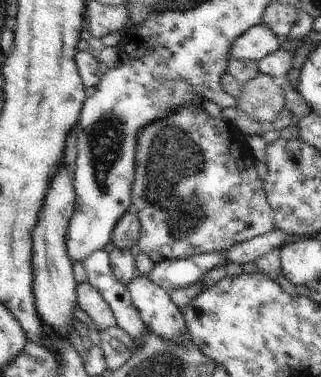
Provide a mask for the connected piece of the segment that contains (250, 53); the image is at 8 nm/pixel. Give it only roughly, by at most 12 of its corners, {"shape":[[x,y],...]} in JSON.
{"shape":[[259,22],[236,38],[228,59],[261,60],[283,40]]}

